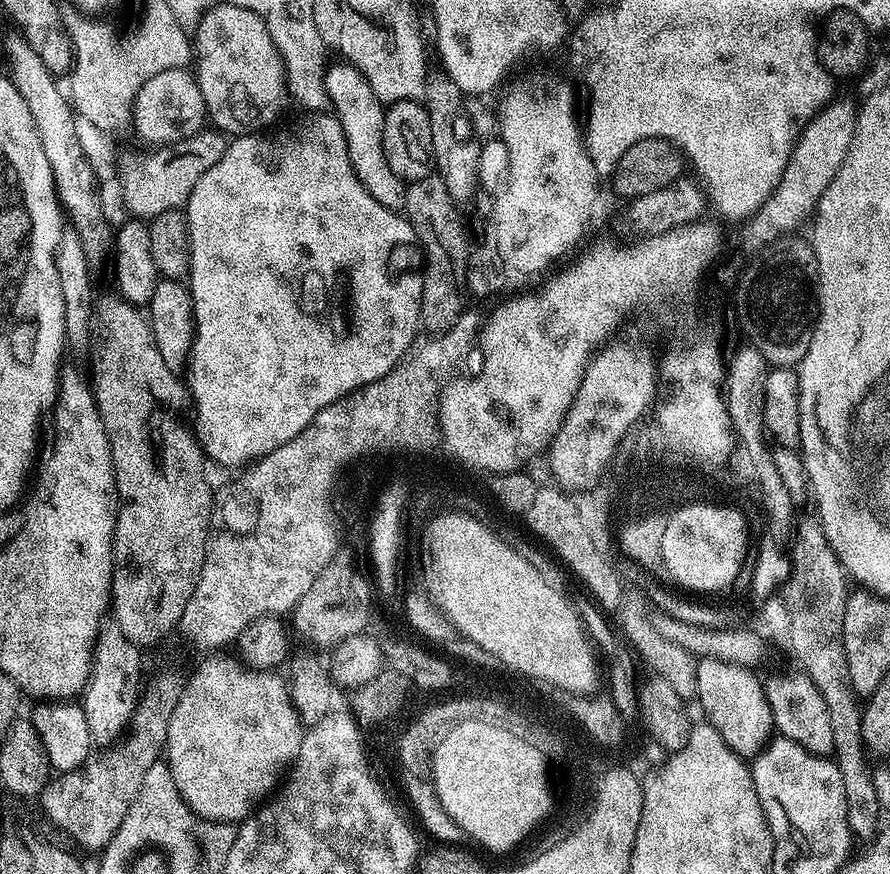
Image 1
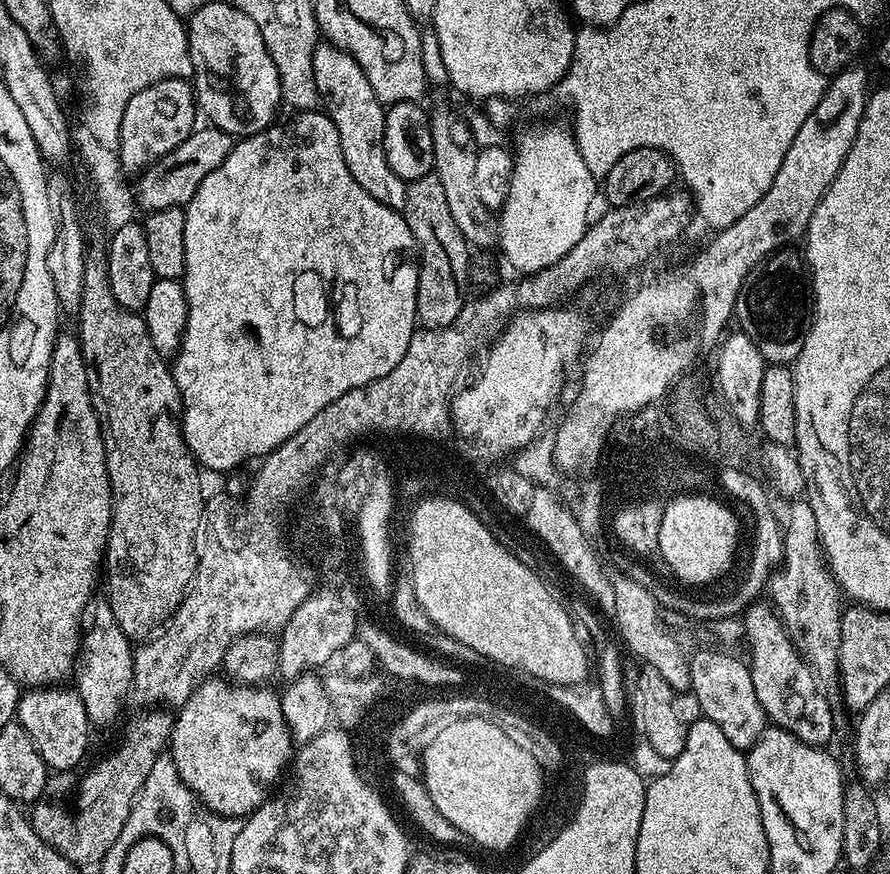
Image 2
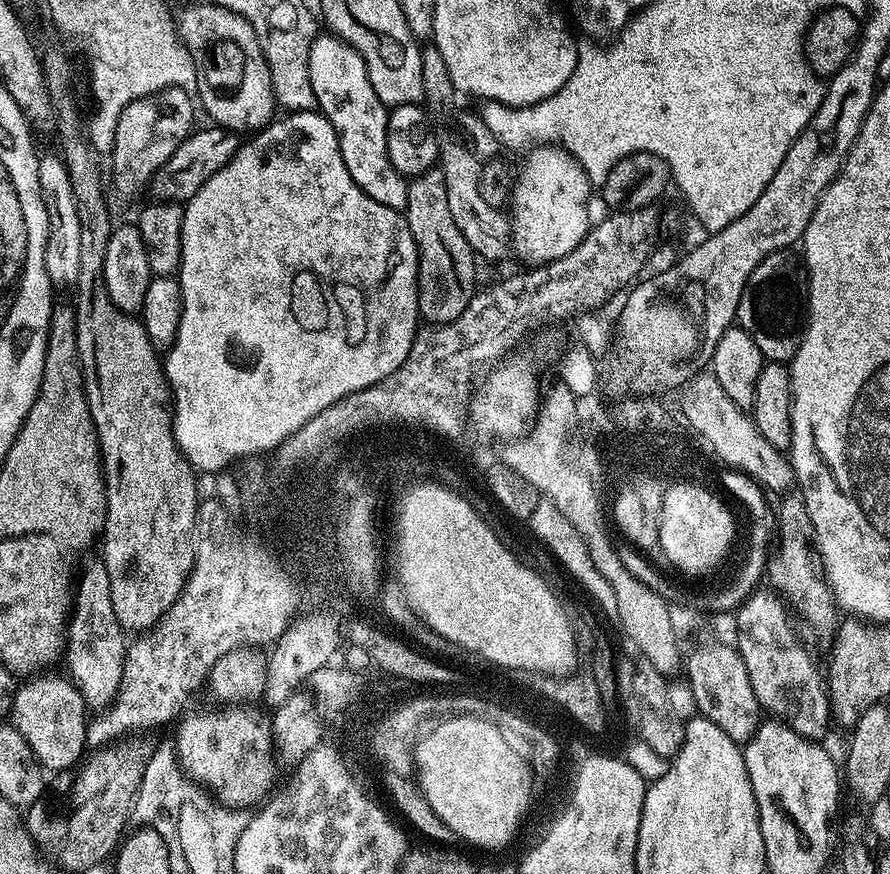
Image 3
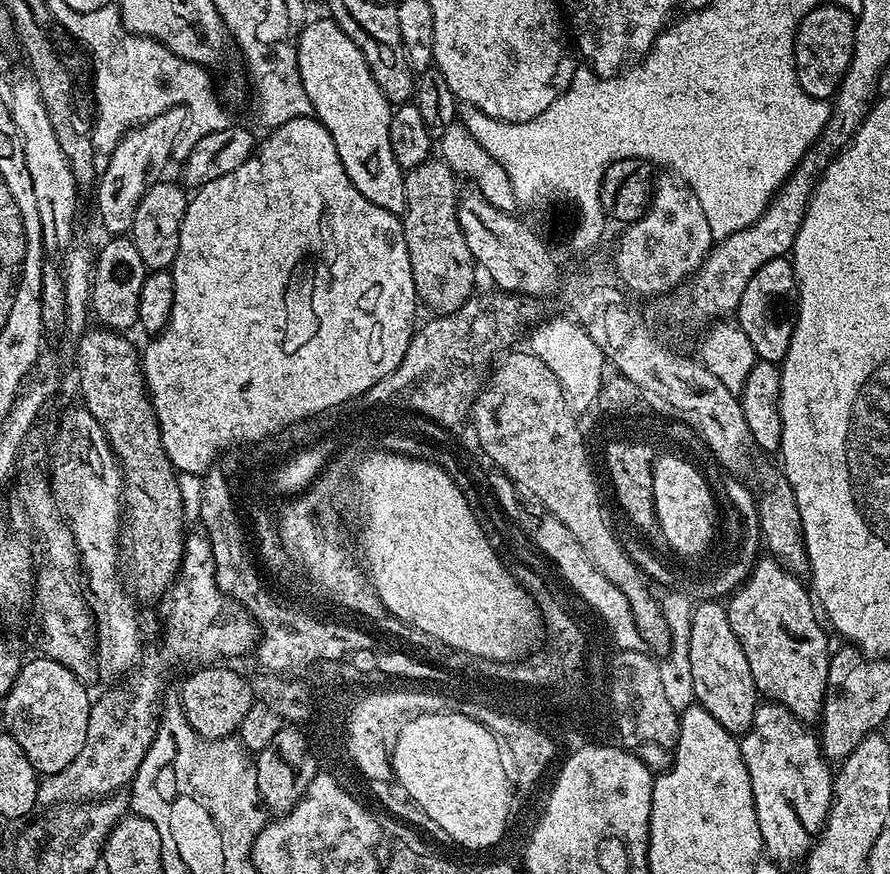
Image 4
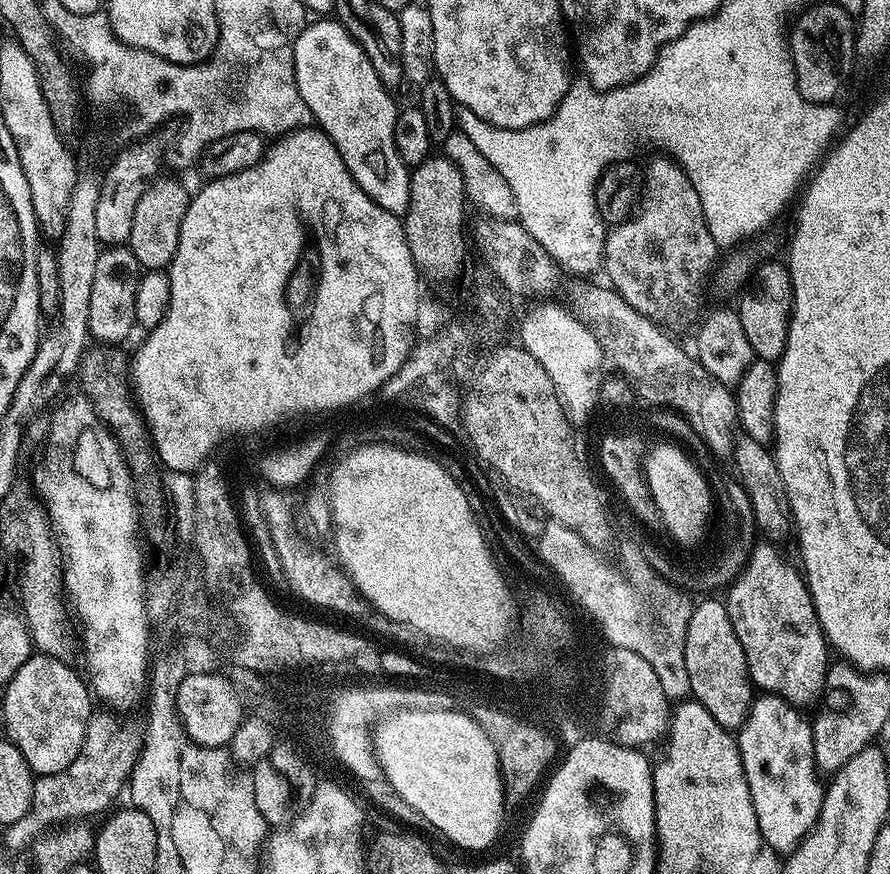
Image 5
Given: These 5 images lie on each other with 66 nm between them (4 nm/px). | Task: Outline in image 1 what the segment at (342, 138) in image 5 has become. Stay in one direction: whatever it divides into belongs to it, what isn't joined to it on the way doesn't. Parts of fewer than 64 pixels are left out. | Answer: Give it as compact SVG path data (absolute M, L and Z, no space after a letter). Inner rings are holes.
M347 62L339 63L340 64L333 63L328 69L328 73L326 74L326 94L328 95L328 103L331 111L334 113L336 119L340 121L342 130L346 134L346 146L348 147L348 153L350 154L350 162L354 166L354 174L358 178L358 182L362 182L362 186L366 186L368 192L374 192L374 194L376 194L376 197L374 198L380 198L380 202L386 202L387 208L398 210L398 200L404 200L404 198L398 198L398 194L405 194L406 184L405 181L398 178L398 174L394 174L394 170L390 170L390 162L386 162L386 154L384 153L384 147L382 146L382 130L384 129L384 113L386 111L385 105L370 90L370 86L366 80L362 78L362 74L357 68L352 67L352 65Z

